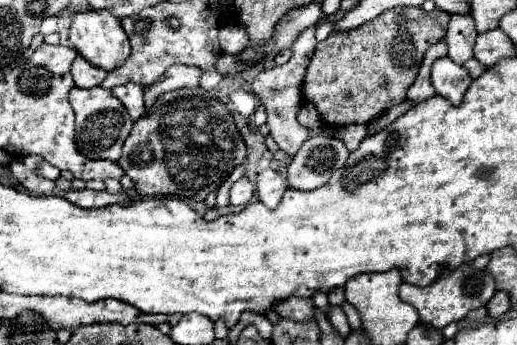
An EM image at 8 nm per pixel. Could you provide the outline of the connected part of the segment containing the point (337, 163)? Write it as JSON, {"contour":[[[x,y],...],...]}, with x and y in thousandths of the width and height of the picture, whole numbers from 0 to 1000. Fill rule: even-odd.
{"contour":[[[598,397],[555,478],[555,530],[567,548],[598,554],[629,536],[644,496],[660,490],[675,455],[675,432],[652,397]]]}

